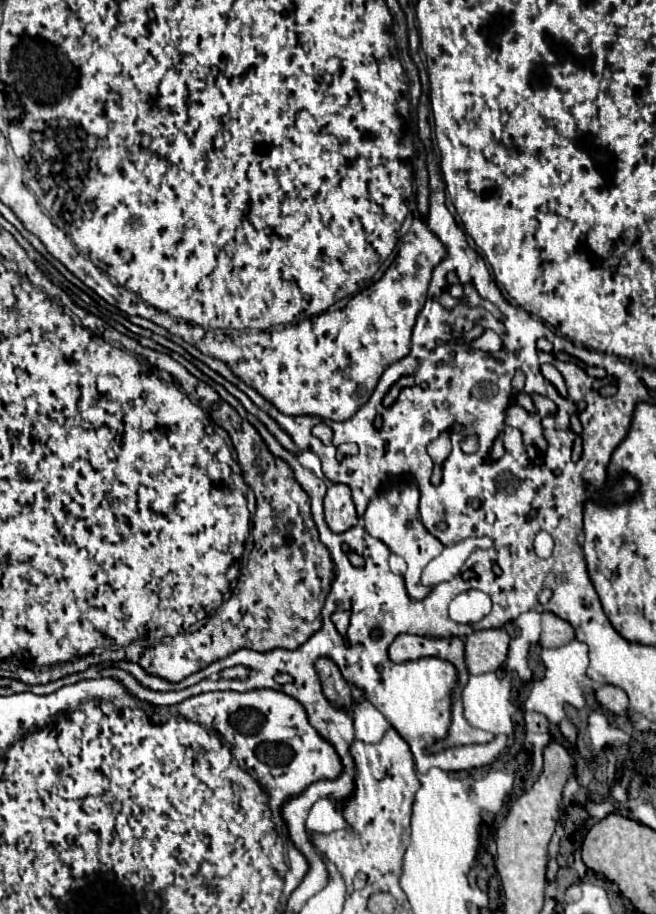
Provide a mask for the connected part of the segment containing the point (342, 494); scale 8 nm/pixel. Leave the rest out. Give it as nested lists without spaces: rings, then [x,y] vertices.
[[[331,484],[325,496],[325,520],[333,532],[345,532],[359,522],[351,490],[345,484]]]

